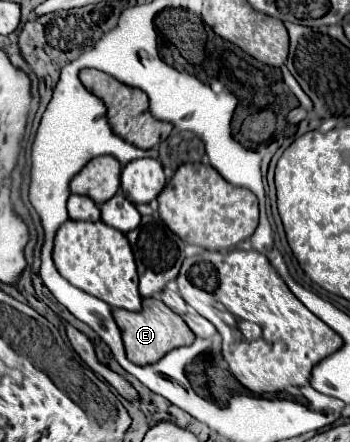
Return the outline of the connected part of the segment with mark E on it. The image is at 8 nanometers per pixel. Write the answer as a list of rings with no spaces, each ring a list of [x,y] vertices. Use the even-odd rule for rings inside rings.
[[[143,299],[143,309],[139,313],[133,311],[123,311],[123,309],[113,309],[113,317],[121,329],[123,335],[123,343],[125,343],[125,351],[127,351],[127,359],[133,361],[135,365],[149,365],[159,361],[165,353],[169,353],[175,347],[183,347],[183,345],[191,345],[195,335],[191,335],[187,323],[175,315],[173,311],[167,311],[167,307],[163,307],[161,299]]]

